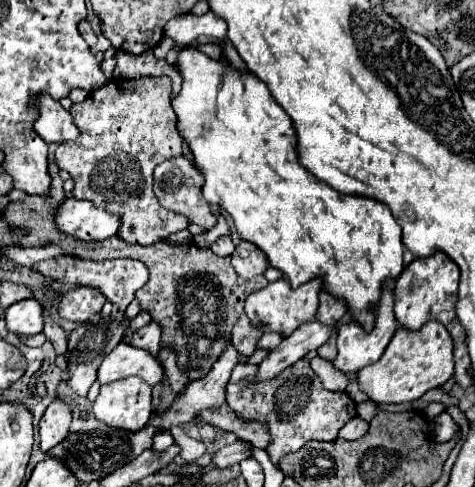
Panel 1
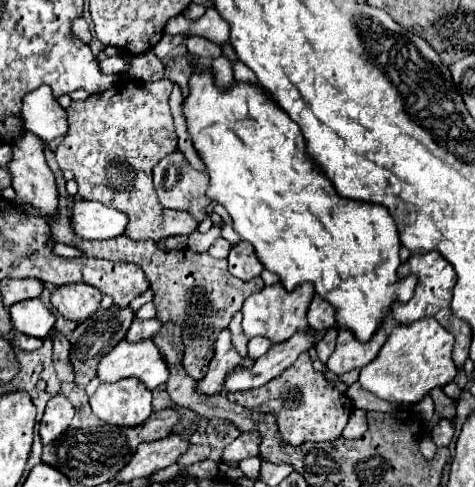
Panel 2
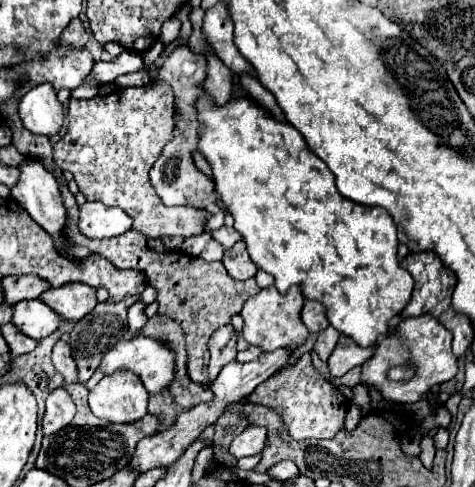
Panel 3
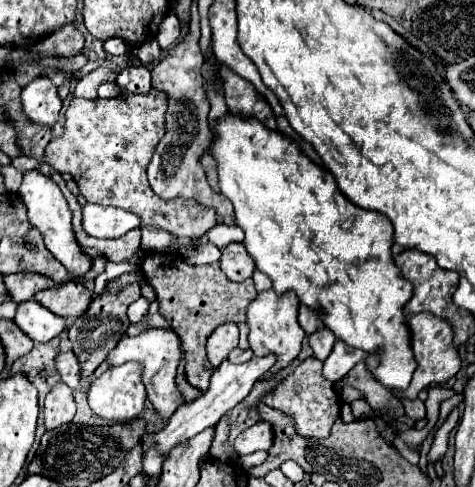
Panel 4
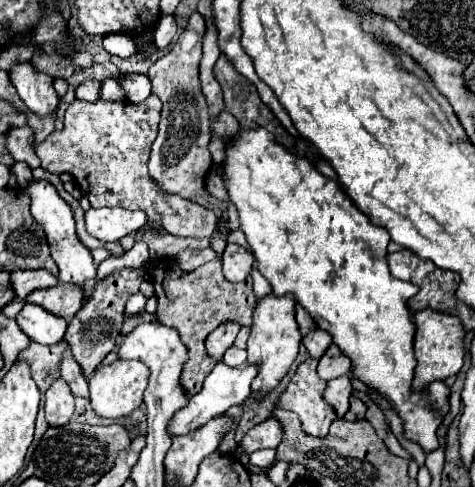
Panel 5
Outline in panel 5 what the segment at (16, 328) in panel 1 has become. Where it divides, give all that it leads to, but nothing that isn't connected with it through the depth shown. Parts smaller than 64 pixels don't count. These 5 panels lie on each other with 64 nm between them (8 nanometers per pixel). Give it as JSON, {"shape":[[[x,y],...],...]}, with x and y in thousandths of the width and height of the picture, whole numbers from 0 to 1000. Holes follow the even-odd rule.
{"shape":[[[51,624],[42,645],[34,649],[38,669],[55,682],[67,702],[109,710],[135,694],[143,661],[131,649],[105,645],[101,637],[76,624]]]}

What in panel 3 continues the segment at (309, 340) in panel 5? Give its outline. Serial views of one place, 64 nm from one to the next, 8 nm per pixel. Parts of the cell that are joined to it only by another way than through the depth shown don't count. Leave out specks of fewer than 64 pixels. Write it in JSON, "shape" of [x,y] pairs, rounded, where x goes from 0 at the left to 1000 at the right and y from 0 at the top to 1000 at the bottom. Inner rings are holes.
{"shape":[[[695,669],[695,674],[686,674],[686,678],[678,678],[674,686],[669,686],[669,694],[665,694],[665,702],[661,702],[661,723],[674,731],[674,739],[678,743],[686,743],[691,739],[691,731],[699,727],[699,719],[703,719],[703,710],[707,710],[707,702],[712,702],[712,682]]]}

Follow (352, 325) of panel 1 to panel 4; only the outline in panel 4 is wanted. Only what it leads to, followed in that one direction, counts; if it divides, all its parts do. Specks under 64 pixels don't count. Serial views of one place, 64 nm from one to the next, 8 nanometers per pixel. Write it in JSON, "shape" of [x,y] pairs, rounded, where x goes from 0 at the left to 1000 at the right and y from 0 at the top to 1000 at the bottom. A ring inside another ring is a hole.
{"shape":[[[707,702],[699,723],[691,727],[691,735],[682,739],[678,752],[678,772],[695,784],[712,784],[720,780],[754,743],[762,743],[771,735],[771,727],[762,719],[741,719],[733,715],[724,702]]]}

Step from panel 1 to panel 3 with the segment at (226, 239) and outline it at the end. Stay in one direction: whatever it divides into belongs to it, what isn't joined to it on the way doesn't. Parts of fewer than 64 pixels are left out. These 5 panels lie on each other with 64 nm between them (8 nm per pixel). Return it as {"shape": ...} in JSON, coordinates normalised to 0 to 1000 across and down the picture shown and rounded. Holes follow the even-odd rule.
{"shape":[[[442,493],[442,497],[438,497],[438,505],[421,517],[421,526],[417,526],[417,530],[438,534],[438,538],[451,538],[451,534],[467,534],[467,522],[472,522],[472,509],[467,509],[459,497]]]}

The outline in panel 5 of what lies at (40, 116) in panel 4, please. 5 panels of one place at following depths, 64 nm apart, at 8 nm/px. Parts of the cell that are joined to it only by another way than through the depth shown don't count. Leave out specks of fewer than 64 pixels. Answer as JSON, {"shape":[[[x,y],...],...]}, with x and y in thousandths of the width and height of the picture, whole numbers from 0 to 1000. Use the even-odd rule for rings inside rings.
{"shape":[[[63,127],[29,131],[21,144],[21,168],[34,181],[38,197],[51,205],[51,214],[84,234],[109,234],[122,218],[122,193],[109,177],[109,160],[93,148],[80,148]]]}

